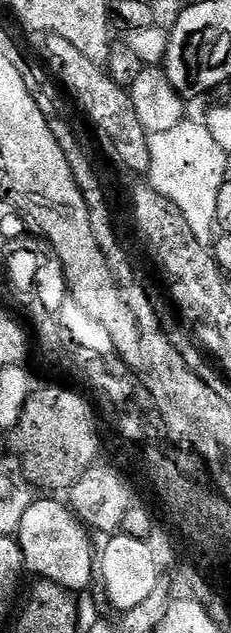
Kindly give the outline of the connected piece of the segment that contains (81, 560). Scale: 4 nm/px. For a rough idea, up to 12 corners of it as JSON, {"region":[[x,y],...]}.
{"region":[[36,498],[17,534],[24,568],[78,593],[93,579],[90,530]]}

